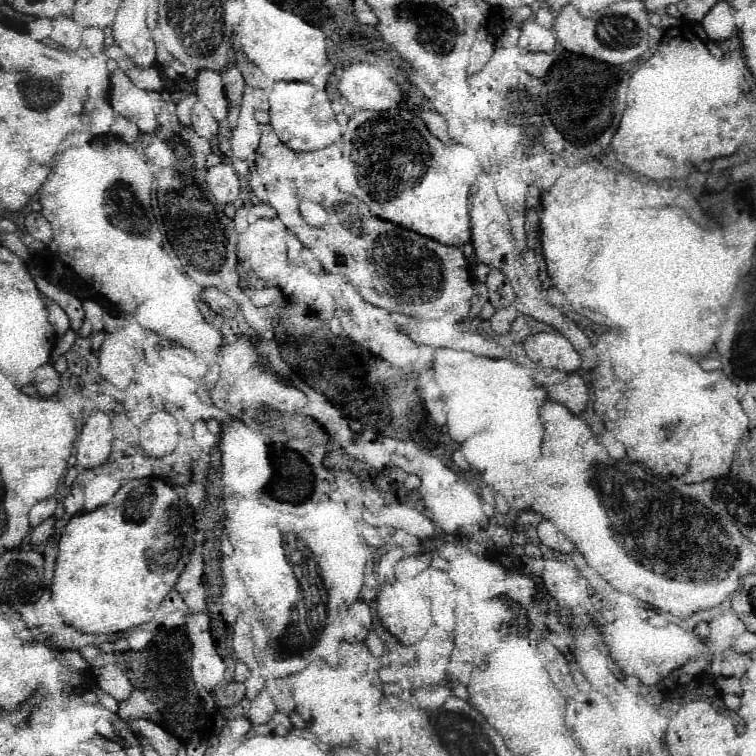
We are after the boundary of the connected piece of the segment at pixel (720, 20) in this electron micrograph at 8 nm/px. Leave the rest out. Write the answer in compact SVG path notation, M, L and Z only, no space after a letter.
M720 1L718 5L714 5L706 13L706 17L702 21L702 27L704 27L704 31L708 33L708 37L714 43L728 39L730 33L732 33L732 27L734 27L734 23L732 23L732 7L726 1Z

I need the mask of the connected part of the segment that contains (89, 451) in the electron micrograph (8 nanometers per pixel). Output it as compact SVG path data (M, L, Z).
M94 413L78 439L76 445L76 469L94 469L110 457L110 417L104 413Z

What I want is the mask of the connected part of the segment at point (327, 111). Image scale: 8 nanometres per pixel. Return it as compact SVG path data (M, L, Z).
M276 81L268 83L264 95L270 103L270 127L276 131L280 141L292 151L318 151L328 145L334 145L340 137L330 101L324 91L318 91L306 83L296 81Z

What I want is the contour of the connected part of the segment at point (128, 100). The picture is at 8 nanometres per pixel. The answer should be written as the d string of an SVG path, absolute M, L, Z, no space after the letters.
M116 69L110 77L110 101L114 111L132 121L140 133L156 131L156 113L148 93L136 89L122 69Z

